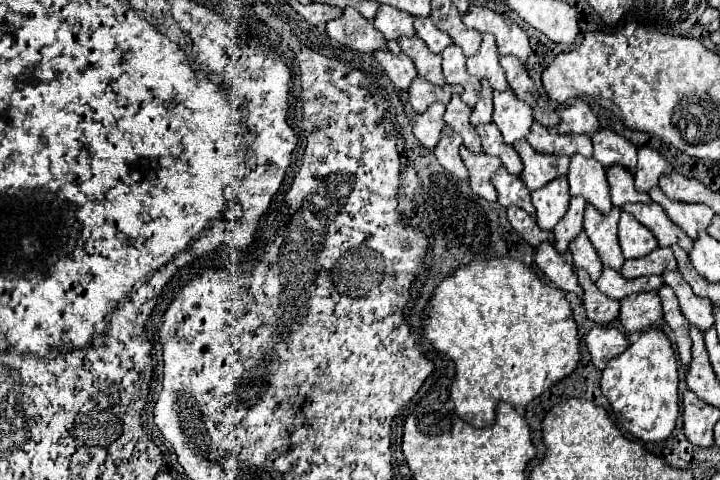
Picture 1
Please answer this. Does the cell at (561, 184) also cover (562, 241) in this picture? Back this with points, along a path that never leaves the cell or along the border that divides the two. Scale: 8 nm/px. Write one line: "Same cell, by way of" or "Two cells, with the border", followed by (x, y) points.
Two cells, with the border (553, 231), (553, 228), (555, 228), (555, 226), (567, 215), (567, 210), (569, 209), (572, 197)

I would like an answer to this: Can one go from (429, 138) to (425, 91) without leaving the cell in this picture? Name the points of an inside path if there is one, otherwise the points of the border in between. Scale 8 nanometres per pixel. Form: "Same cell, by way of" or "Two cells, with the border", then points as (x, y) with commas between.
Two cells, with the border (417, 115), (428, 112), (428, 109), (433, 104), (443, 103), (444, 105), (446, 105)

